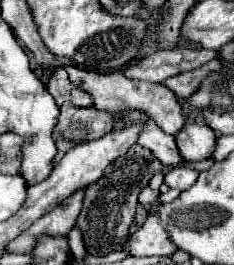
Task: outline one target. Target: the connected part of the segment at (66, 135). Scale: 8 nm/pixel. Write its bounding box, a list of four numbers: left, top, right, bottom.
[54,101,116,163]

